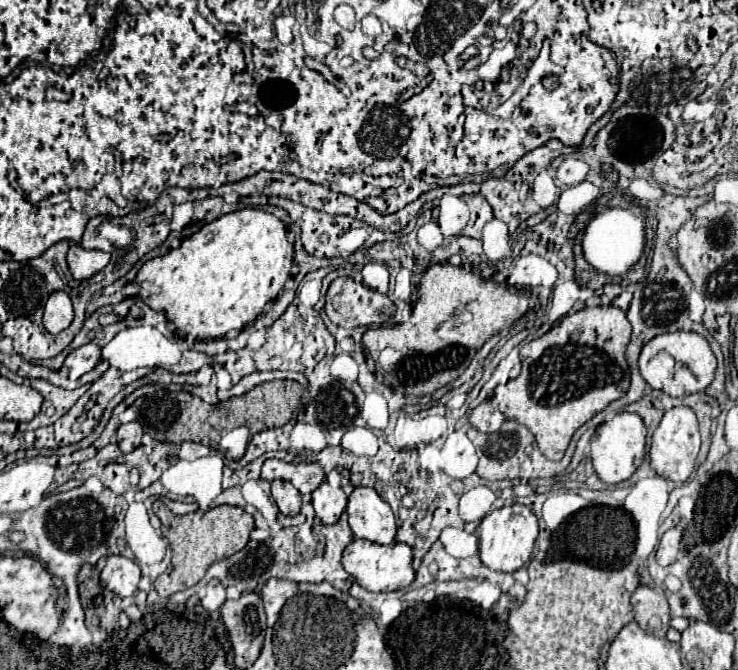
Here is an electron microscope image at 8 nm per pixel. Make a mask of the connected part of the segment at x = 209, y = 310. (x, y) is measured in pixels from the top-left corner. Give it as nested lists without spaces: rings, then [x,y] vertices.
[[[241,209],[223,215],[213,223],[207,223],[201,231],[185,239],[181,247],[171,249],[167,255],[143,263],[135,283],[139,285],[139,297],[151,309],[165,313],[165,317],[177,329],[195,339],[211,339],[223,337],[231,329],[243,329],[249,321],[255,321],[263,307],[283,289],[285,281],[289,279],[291,265],[293,245],[287,241],[285,225],[267,211]]]

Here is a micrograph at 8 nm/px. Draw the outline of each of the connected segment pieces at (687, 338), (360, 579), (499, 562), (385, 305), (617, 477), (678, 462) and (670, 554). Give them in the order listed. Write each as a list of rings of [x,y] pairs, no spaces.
[[[693,331],[661,333],[643,345],[639,357],[639,369],[643,379],[653,387],[671,397],[685,397],[703,391],[711,385],[717,369],[717,359],[705,337]]]
[[[355,539],[343,551],[343,567],[353,579],[365,587],[367,591],[399,591],[413,583],[415,569],[411,565],[413,549],[407,543],[391,543],[391,545],[377,545],[365,539]]]
[[[513,503],[513,505],[505,505],[501,509],[495,509],[493,513],[489,513],[479,529],[479,557],[483,561],[483,565],[487,565],[493,571],[503,571],[503,573],[513,573],[517,569],[521,569],[531,553],[533,553],[533,545],[539,533],[539,525],[537,525],[537,517],[533,515],[533,511],[525,505]]]
[[[337,277],[329,285],[325,299],[325,313],[333,323],[345,329],[381,325],[395,315],[395,303],[387,295],[369,289],[351,277]]]
[[[619,413],[619,415],[615,415],[615,419],[611,423],[597,427],[597,431],[591,439],[591,459],[593,459],[595,473],[599,475],[599,479],[603,483],[617,485],[621,481],[627,481],[645,459],[643,419],[635,413]]]
[[[673,407],[669,411],[665,411],[659,427],[655,429],[653,437],[651,437],[651,449],[649,449],[649,459],[651,459],[651,467],[655,469],[657,475],[673,481],[673,483],[683,483],[687,481],[687,477],[693,473],[695,467],[695,459],[699,453],[699,423],[697,417],[693,413],[691,407]]]
[[[677,527],[665,531],[661,537],[661,543],[657,547],[659,565],[671,565],[679,553],[679,545],[681,545],[681,531]]]

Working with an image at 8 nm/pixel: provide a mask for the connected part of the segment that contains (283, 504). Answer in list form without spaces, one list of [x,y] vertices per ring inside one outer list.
[[[273,481],[271,497],[283,515],[297,515],[301,509],[301,493],[289,481]]]

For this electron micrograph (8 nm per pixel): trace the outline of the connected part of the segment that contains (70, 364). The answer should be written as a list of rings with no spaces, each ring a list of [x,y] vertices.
[[[83,345],[69,353],[65,359],[65,369],[71,381],[79,379],[83,373],[89,373],[101,361],[101,345]]]

